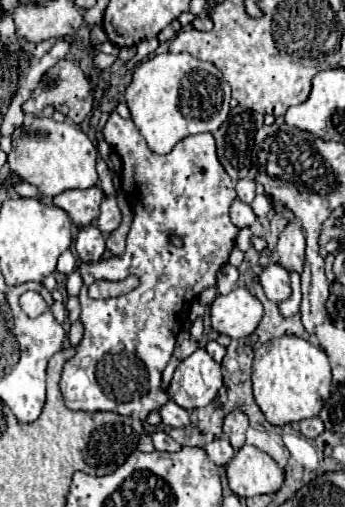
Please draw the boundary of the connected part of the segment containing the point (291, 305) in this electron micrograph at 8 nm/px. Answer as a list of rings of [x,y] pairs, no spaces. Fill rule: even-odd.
[[[291,273],[292,294],[289,299],[283,301],[279,307],[281,315],[284,317],[292,316],[299,312],[299,303],[301,303],[301,291],[299,291],[299,273]]]

